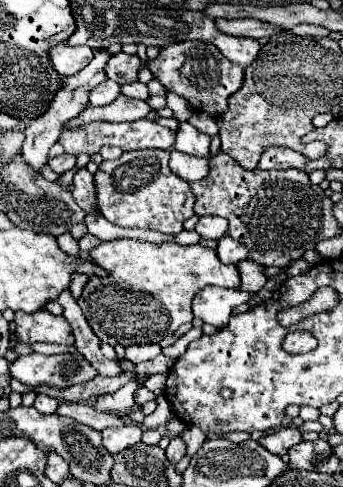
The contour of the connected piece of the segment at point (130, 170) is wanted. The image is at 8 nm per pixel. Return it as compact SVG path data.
M134 150L124 152L116 160L104 160L94 176L96 192L98 192L98 208L106 220L124 228L142 228L142 230L158 230L164 234L178 234L182 230L184 220L192 218L194 212L194 192L190 192L190 184L180 176L174 176L168 168L170 152L156 150Z

